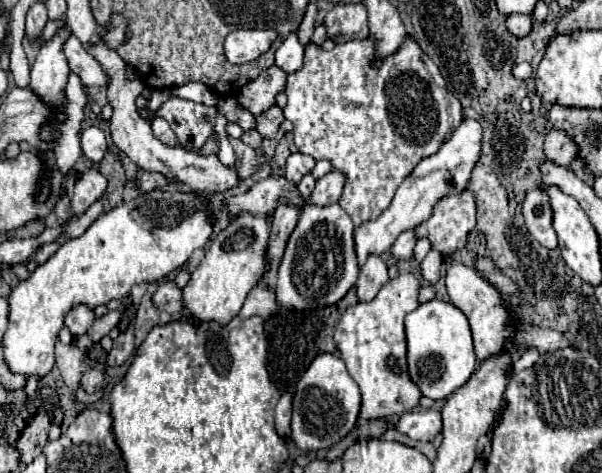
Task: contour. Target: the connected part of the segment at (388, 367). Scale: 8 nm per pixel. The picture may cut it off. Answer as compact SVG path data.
M400 275L388 281L372 301L348 307L336 325L334 343L348 367L348 373L358 383L362 393L362 419L402 415L418 407L422 393L408 375L404 337L404 317L420 305L418 289L420 279L416 275Z

